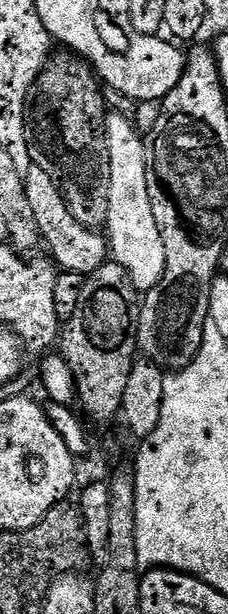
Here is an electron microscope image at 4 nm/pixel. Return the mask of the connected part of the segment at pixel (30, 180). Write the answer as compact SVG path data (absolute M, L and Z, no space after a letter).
M34 166L30 168L23 177L23 185L25 186L25 198L29 198L29 206L33 209L31 219L37 222L42 243L51 247L52 254L50 255L62 271L64 268L67 272L90 274L108 263L109 241L106 235L102 231L86 228L75 221L63 200L63 193L53 182L53 178L45 174L45 170Z

